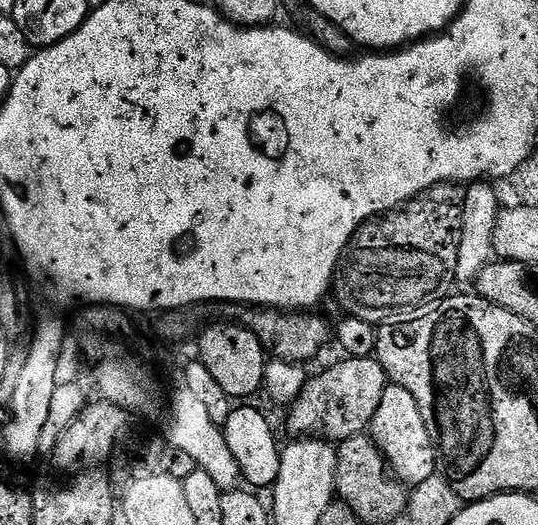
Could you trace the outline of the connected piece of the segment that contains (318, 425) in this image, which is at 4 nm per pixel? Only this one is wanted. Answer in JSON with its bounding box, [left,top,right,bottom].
[286,356,388,443]

